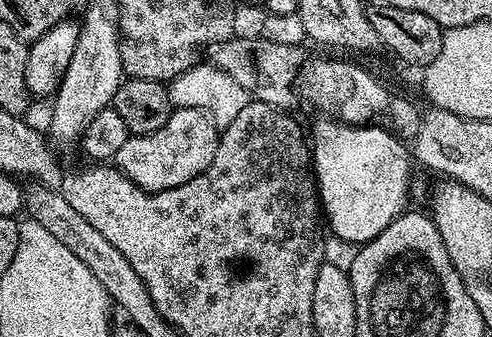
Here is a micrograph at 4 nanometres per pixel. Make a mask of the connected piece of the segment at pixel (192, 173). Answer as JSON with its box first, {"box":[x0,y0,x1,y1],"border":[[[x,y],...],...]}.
{"box":[115,109,219,193],"border":[[[174,109],[167,123],[159,127],[159,131],[151,131],[142,137],[130,135],[127,143],[119,147],[115,165],[123,176],[141,189],[149,193],[167,191],[195,179],[200,173],[207,171],[207,167],[211,167],[218,136],[219,127],[206,110]]]}

